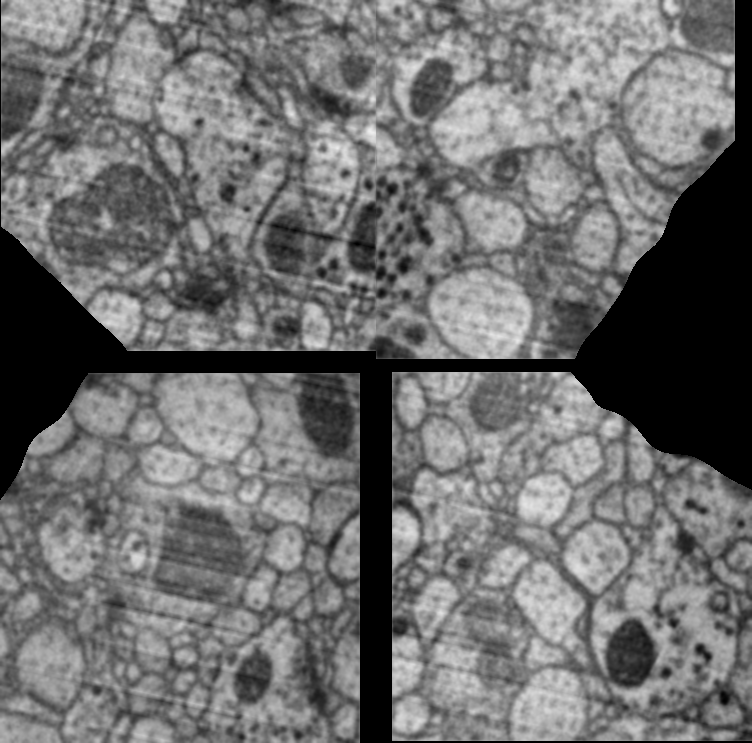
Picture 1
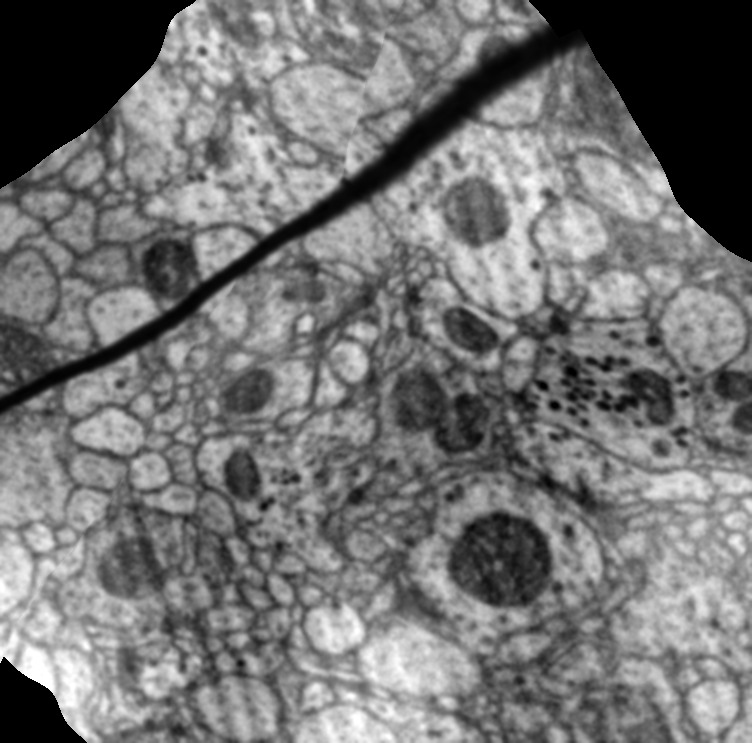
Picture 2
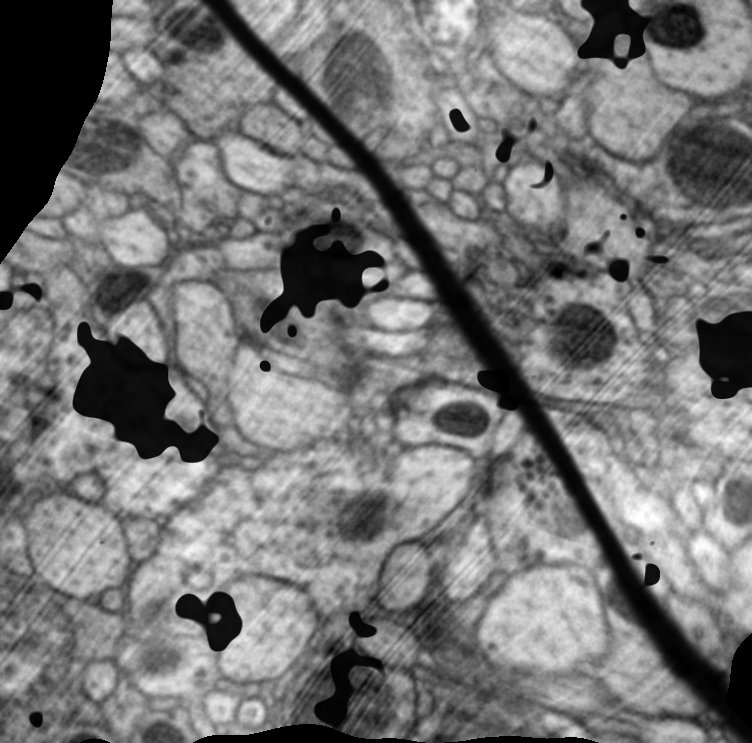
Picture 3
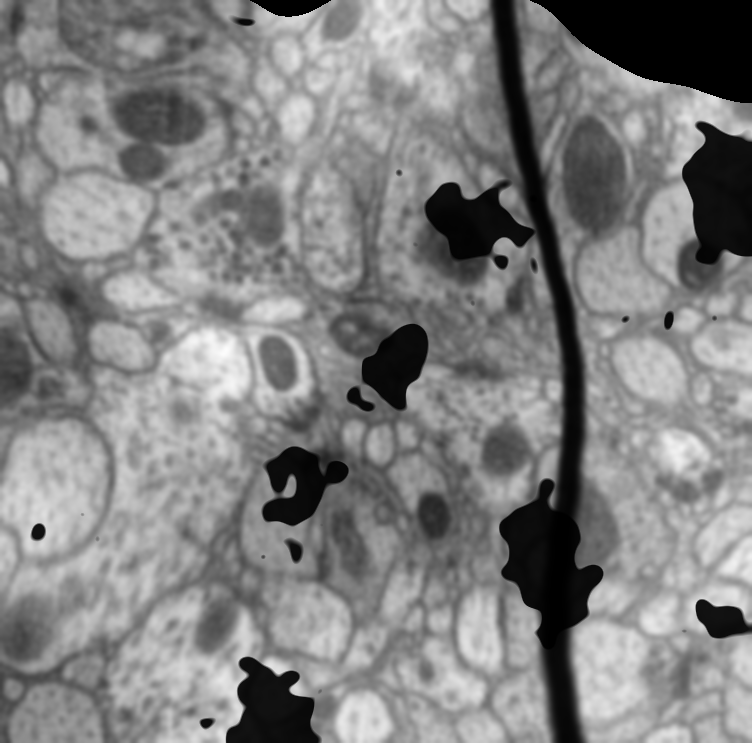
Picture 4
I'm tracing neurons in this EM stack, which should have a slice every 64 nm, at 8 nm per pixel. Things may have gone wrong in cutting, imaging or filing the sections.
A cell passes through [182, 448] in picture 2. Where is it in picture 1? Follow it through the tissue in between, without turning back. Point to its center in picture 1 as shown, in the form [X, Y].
[291, 588]

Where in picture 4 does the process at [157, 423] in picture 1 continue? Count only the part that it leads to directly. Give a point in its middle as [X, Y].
[659, 616]

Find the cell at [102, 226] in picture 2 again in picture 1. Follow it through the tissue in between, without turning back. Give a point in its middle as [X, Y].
[640, 507]

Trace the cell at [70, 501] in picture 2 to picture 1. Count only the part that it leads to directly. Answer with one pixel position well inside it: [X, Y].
[286, 502]

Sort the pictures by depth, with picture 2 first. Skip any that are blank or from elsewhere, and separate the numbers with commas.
2, 3, 4, 1

